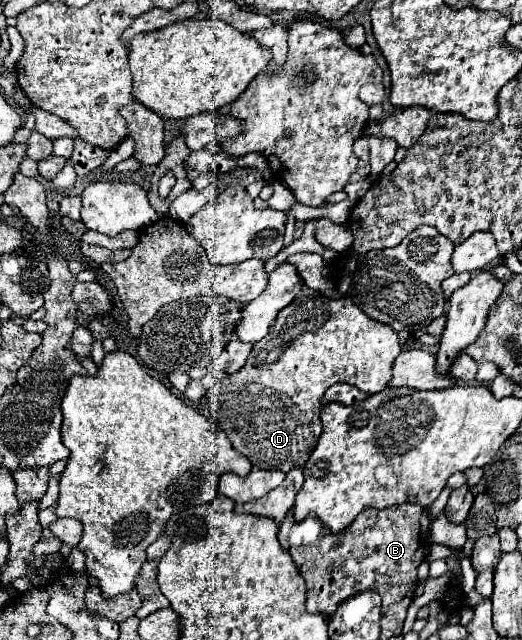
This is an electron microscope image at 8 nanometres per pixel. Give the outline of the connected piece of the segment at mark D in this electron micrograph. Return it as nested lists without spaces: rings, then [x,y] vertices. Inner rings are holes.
[[[303,288],[301,294],[279,312],[271,332],[253,346],[247,364],[207,390],[201,400],[203,412],[209,418],[217,416],[233,448],[245,454],[253,466],[289,472],[291,468],[301,468],[315,450],[321,436],[319,414],[325,390],[337,382],[349,382],[367,394],[381,392],[391,382],[391,366],[399,352],[397,332],[371,320],[349,298],[327,298],[311,288]]]

